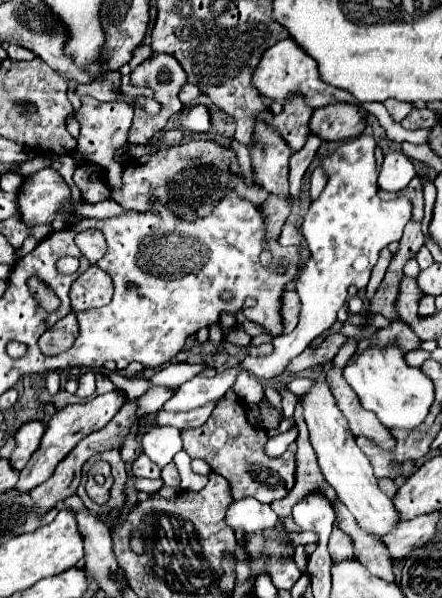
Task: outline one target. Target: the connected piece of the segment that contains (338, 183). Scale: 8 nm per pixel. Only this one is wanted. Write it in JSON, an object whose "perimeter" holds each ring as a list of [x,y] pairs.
{"perimeter":[[[362,134],[358,138],[352,138],[350,142],[344,142],[334,154],[330,154],[328,158],[322,160],[322,168],[328,174],[328,184],[322,190],[322,194],[310,204],[308,214],[306,214],[304,224],[302,224],[304,238],[310,246],[310,260],[300,270],[298,284],[296,284],[296,292],[302,300],[302,316],[300,316],[298,326],[290,334],[282,334],[280,338],[272,338],[274,350],[270,356],[246,356],[246,360],[240,364],[242,368],[250,370],[256,378],[266,380],[266,382],[278,380],[286,372],[286,366],[290,364],[290,360],[296,358],[298,354],[302,354],[308,348],[308,344],[316,336],[320,336],[320,332],[324,332],[326,328],[330,328],[336,322],[336,312],[344,306],[348,288],[350,286],[366,288],[366,284],[370,280],[370,272],[378,260],[378,252],[384,246],[388,246],[390,242],[398,242],[402,238],[402,230],[408,224],[408,220],[412,218],[412,202],[406,196],[398,196],[394,200],[382,200],[378,196],[374,148],[376,148],[376,140],[372,136]]]}

